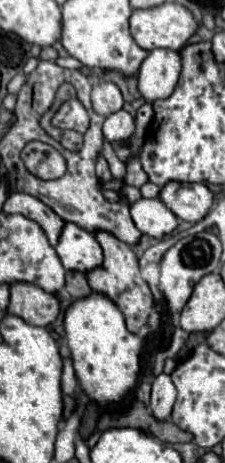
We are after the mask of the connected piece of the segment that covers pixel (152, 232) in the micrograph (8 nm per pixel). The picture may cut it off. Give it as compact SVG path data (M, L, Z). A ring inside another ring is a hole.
M140 199L130 207L130 213L140 233L156 239L170 235L178 225L176 215L160 199Z

